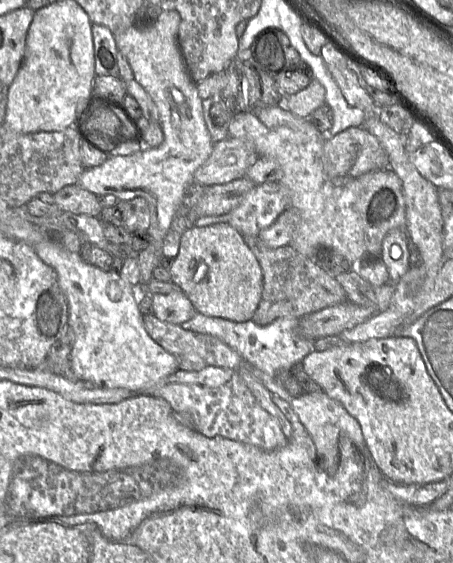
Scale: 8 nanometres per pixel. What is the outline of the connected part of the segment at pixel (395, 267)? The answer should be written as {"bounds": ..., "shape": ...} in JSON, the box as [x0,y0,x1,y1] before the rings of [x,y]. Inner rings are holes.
{"bounds":[380,229,410,283],"shape":[[[393,229],[384,237],[380,258],[390,276],[389,283],[398,282],[410,268],[408,235],[405,229]]]}

